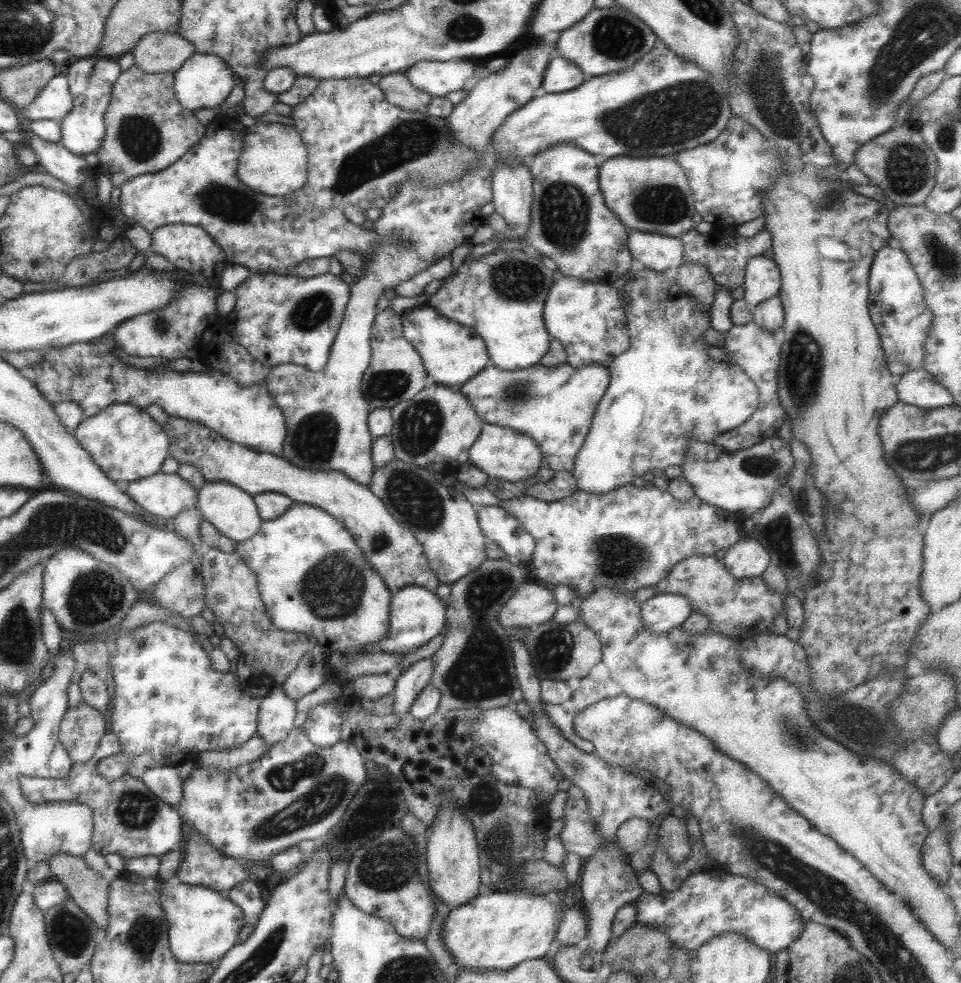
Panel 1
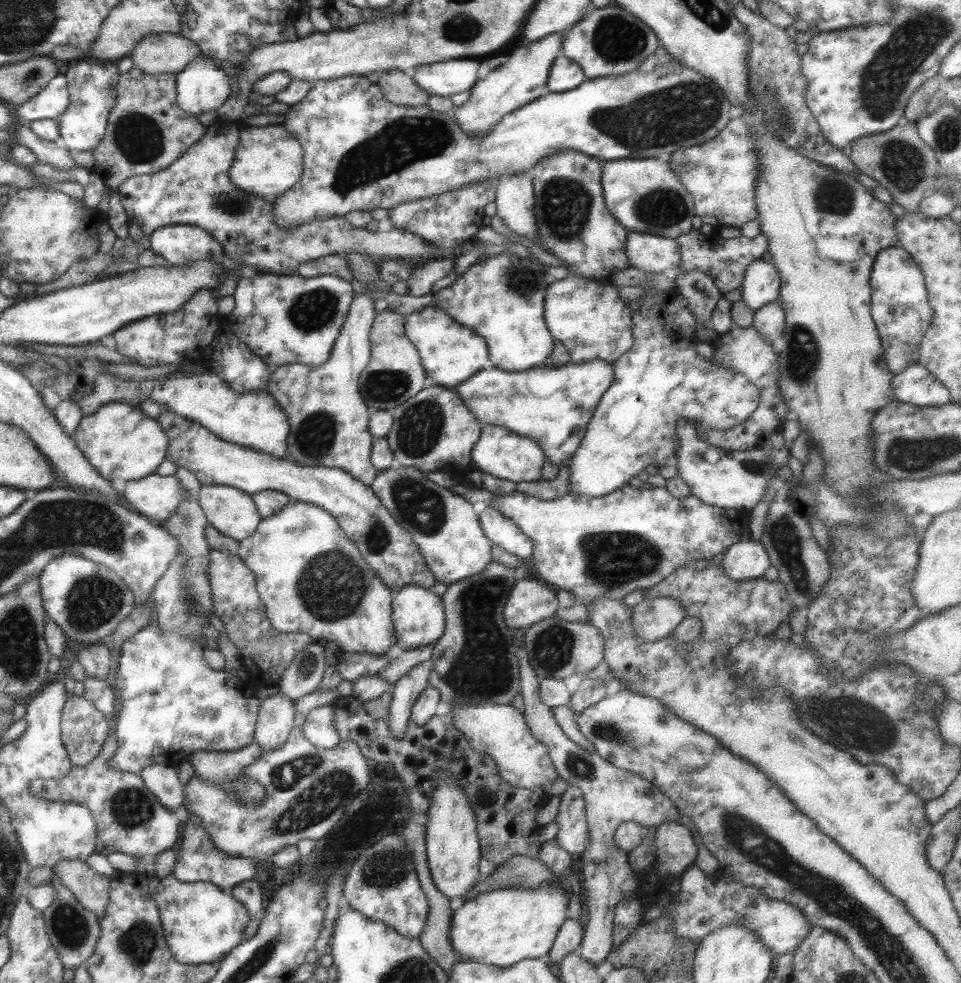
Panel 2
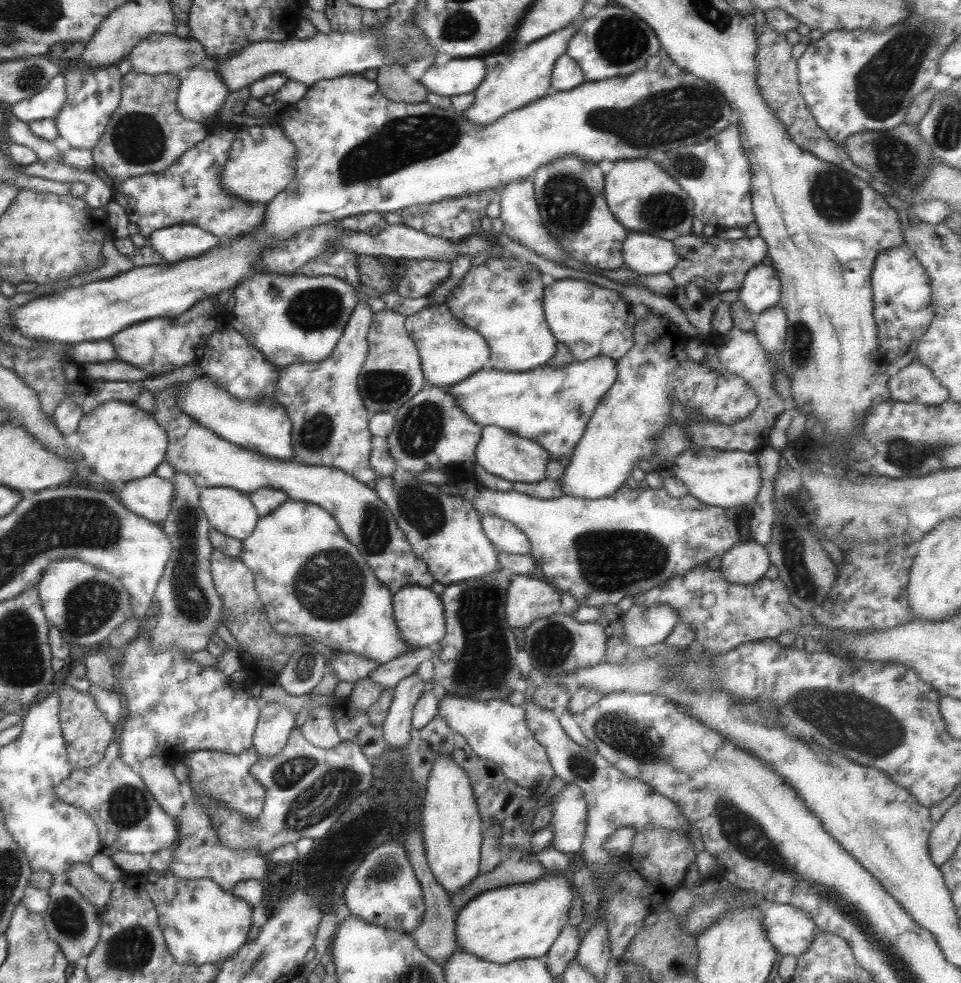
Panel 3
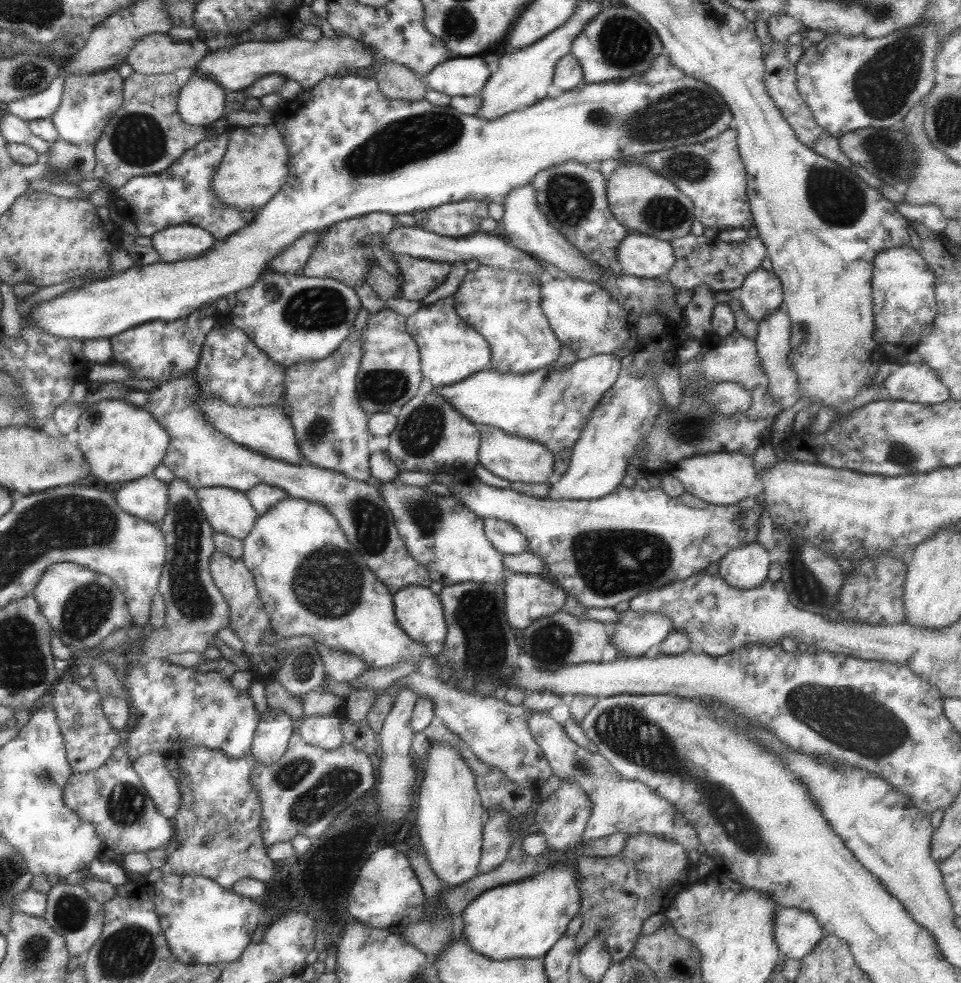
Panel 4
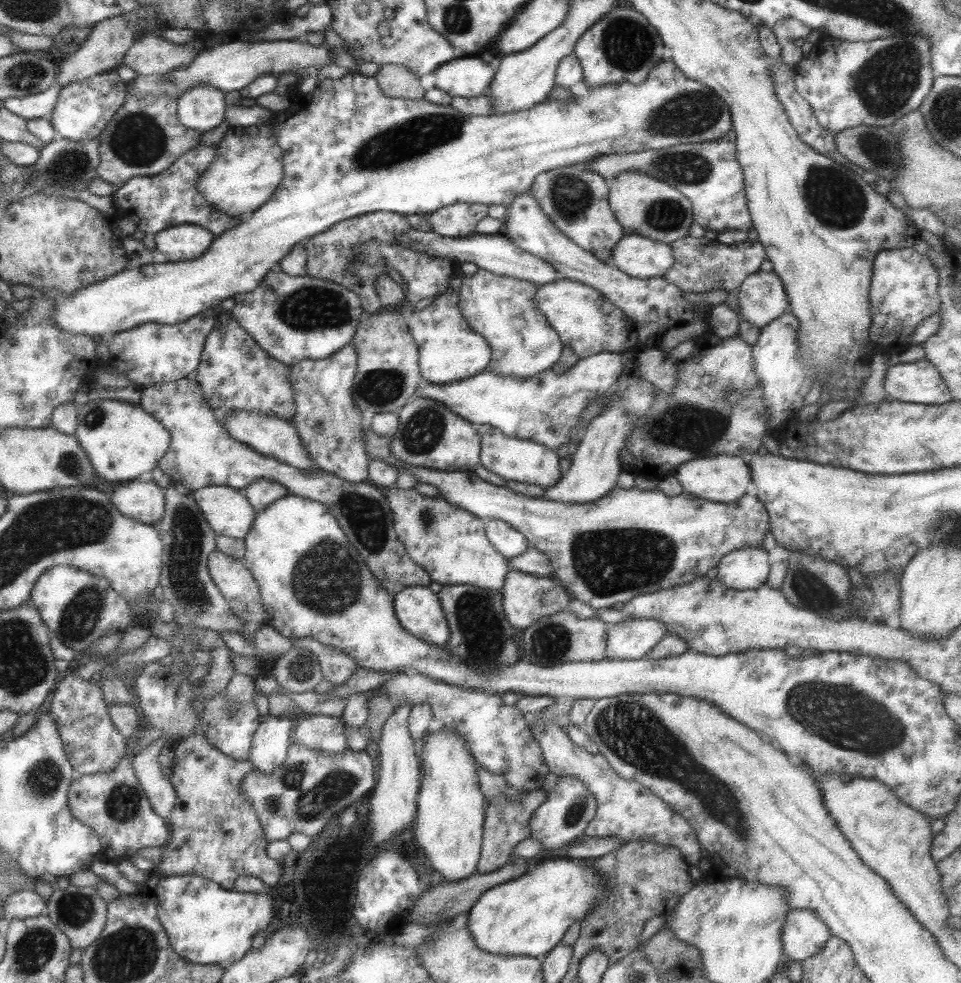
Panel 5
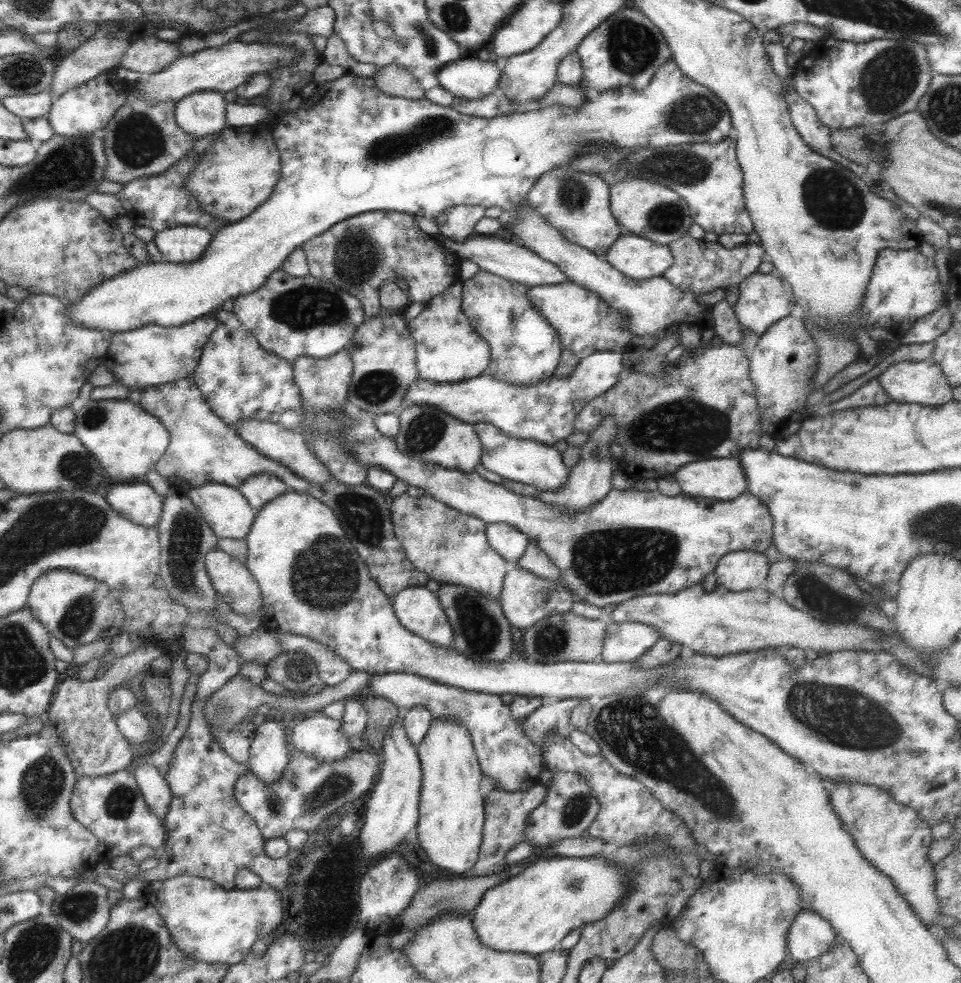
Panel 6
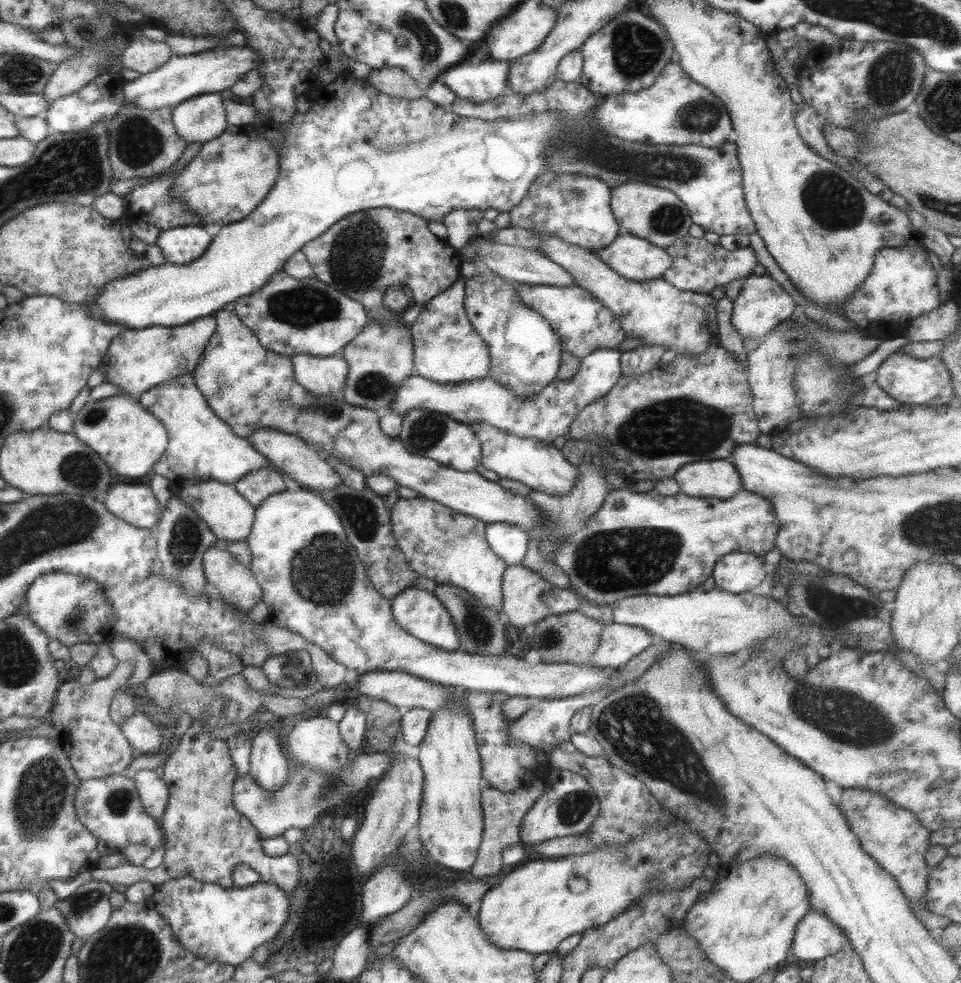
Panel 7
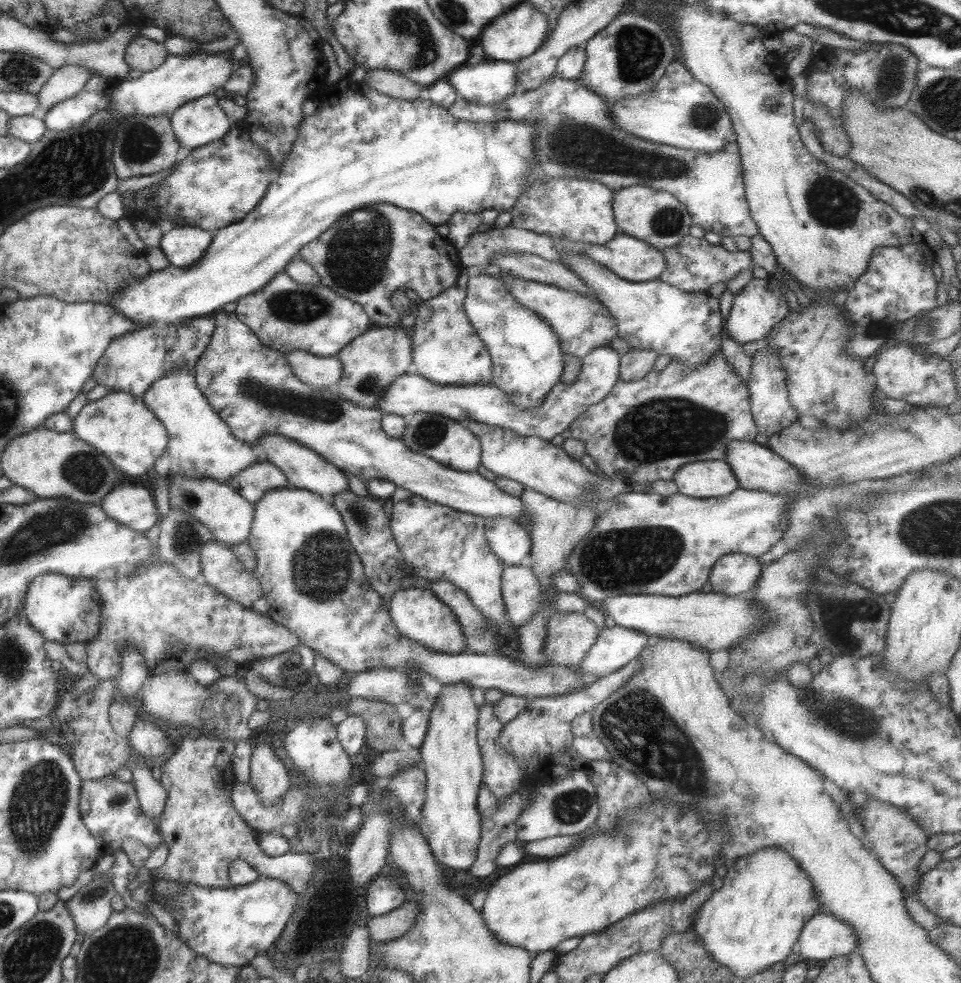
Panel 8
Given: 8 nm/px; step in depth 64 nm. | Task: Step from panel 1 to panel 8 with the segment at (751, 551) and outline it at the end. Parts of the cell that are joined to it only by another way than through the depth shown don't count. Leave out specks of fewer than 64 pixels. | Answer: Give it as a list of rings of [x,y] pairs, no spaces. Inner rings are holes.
[[[740,553],[725,554],[711,568],[711,592],[730,596],[748,592],[757,585],[762,569],[758,558]]]

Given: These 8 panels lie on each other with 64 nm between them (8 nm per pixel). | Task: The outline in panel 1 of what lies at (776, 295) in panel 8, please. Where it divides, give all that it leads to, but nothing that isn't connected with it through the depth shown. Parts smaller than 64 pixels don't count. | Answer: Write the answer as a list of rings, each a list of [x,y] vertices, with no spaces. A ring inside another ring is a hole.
[[[759,255],[748,260],[745,267],[744,299],[750,308],[779,294],[781,274],[774,260]]]

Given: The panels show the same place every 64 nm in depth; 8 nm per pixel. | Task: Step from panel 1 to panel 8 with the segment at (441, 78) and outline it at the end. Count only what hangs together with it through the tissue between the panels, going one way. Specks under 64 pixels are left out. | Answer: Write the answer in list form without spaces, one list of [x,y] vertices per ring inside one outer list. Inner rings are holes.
[[[483,60],[476,66],[469,66],[465,63],[448,75],[446,80],[455,88],[458,97],[484,106],[499,104],[521,90],[517,79],[516,65],[511,62]]]

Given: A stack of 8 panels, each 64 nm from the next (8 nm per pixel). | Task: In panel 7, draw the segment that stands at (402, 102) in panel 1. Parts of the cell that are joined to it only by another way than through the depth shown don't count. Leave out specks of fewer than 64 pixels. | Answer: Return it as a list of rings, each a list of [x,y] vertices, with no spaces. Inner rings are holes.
[[[395,66],[371,70],[368,81],[376,90],[382,91],[382,94],[394,98],[414,100],[422,97],[424,93],[424,90],[418,87],[417,80]]]

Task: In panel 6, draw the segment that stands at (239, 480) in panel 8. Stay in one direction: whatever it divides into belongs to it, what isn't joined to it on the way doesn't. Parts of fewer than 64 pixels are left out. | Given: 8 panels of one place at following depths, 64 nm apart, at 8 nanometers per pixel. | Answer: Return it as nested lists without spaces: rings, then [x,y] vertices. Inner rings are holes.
[[[258,474],[247,478],[237,489],[256,510],[260,510],[273,498],[286,493],[287,484],[270,474]]]

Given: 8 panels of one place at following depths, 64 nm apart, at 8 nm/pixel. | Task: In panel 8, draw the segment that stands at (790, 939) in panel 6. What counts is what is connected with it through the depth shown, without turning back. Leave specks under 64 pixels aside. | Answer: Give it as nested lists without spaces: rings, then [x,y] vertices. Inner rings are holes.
[[[820,912],[807,920],[794,945],[797,959],[828,960],[857,953],[857,936],[852,926],[833,916]]]

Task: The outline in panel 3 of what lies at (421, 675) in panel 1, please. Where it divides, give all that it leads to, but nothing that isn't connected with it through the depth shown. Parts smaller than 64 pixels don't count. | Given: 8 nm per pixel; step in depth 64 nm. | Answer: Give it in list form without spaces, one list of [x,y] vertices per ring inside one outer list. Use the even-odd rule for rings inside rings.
[[[416,672],[407,676],[393,689],[389,715],[383,722],[384,739],[392,751],[400,751],[410,743],[414,706],[425,690],[425,681]]]

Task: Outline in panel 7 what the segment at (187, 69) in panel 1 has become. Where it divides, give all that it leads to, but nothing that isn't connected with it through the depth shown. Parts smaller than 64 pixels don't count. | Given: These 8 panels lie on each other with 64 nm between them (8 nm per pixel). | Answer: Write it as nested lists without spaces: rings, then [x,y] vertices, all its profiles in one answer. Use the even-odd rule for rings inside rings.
[[[220,93],[202,94],[181,102],[173,108],[171,119],[187,144],[214,140],[228,125]]]

